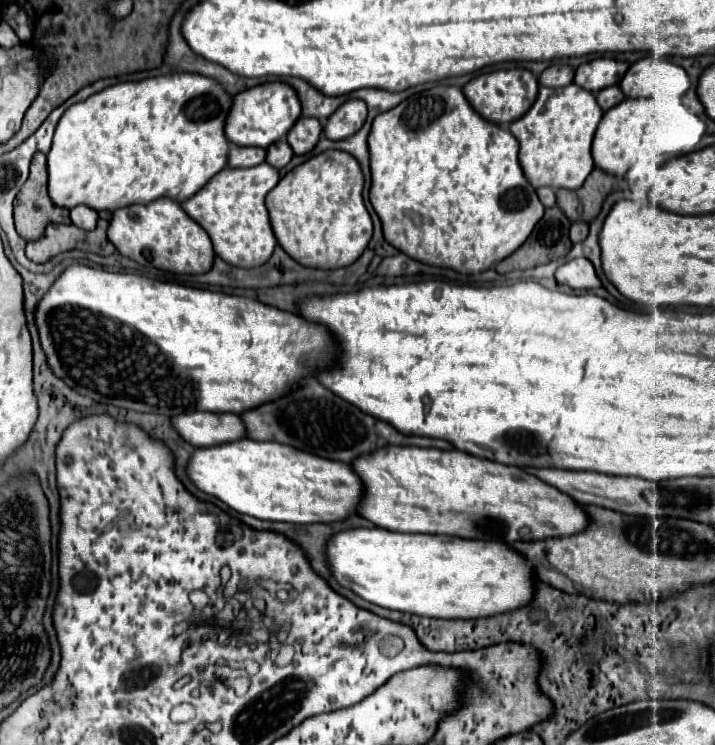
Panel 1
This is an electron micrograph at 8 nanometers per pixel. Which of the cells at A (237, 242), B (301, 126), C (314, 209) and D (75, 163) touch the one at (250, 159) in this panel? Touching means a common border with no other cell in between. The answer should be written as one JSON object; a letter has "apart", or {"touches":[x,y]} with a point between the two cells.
{"A":{"touches":[239,167]},"B":"apart","C":"apart","D":{"touches":[227,154]}}

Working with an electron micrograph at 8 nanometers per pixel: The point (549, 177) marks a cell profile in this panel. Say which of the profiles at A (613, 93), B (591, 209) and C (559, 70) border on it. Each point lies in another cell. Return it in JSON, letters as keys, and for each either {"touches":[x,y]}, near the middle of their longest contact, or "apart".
{"A":{"touches":[598,104]},"B":{"touches":[572,189]},"C":{"touches":[555,87]}}

